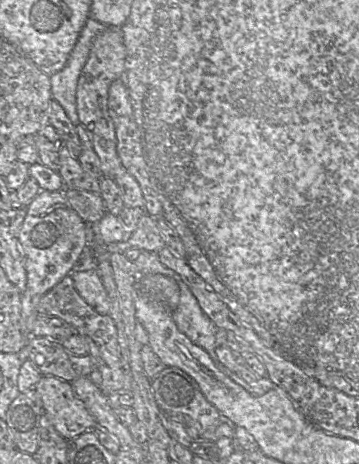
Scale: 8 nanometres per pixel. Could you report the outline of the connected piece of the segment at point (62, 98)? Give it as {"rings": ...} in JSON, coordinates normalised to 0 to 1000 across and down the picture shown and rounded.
{"rings":[[[248,39],[228,60],[214,91],[181,142],[139,162],[145,218],[162,220],[195,259],[217,269],[212,192],[226,151],[245,125],[259,88],[301,56]]]}

